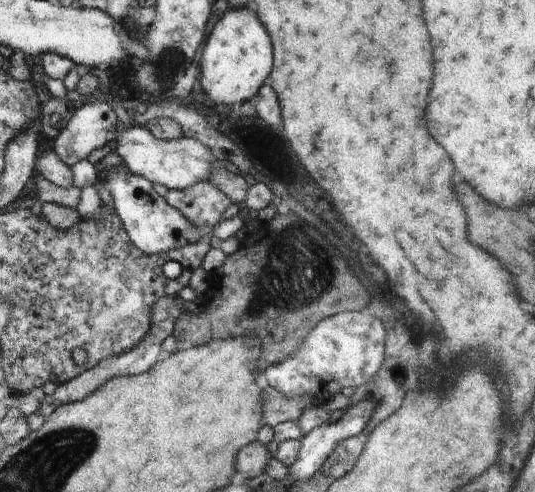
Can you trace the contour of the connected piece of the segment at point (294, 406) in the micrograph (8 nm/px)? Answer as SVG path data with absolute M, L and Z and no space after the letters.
M267 387L265 393L265 407L262 410L261 424L275 427L286 421L297 421L303 410L315 405L312 397L289 399L278 389Z

